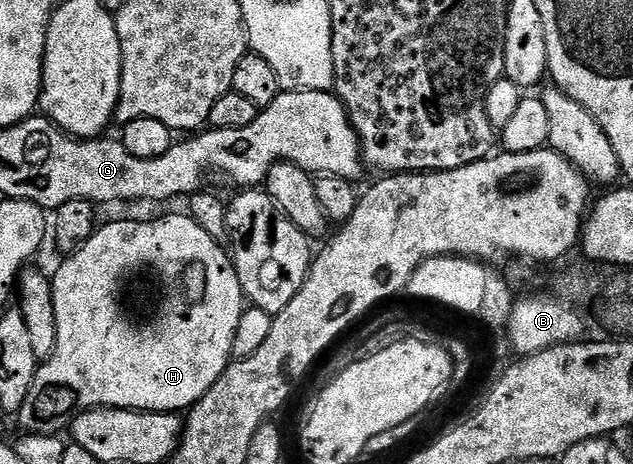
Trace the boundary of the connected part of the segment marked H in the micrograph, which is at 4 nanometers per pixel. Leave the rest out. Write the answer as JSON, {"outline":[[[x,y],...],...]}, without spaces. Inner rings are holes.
{"outline":[[[182,213],[182,215],[166,215],[163,219],[150,219],[147,223],[105,223],[106,222],[103,222],[101,226],[95,230],[93,237],[91,237],[80,250],[67,254],[65,258],[63,258],[66,260],[59,265],[58,272],[53,272],[52,282],[54,285],[54,304],[56,305],[56,349],[52,353],[52,357],[45,360],[45,362],[39,366],[38,372],[34,374],[32,389],[28,389],[28,397],[24,397],[24,405],[16,412],[16,419],[18,419],[19,425],[22,426],[21,430],[23,432],[32,435],[56,435],[65,432],[78,414],[82,411],[90,411],[94,407],[123,407],[129,411],[185,412],[202,400],[204,393],[208,393],[208,389],[212,389],[212,385],[216,385],[218,378],[226,372],[227,367],[229,367],[232,362],[234,353],[232,341],[236,337],[236,325],[240,325],[240,317],[244,310],[244,296],[240,281],[236,277],[234,263],[229,257],[227,248],[223,246],[219,240],[208,237],[208,233],[204,233],[204,229],[200,229],[200,225],[196,225],[196,221],[192,221],[189,214],[186,213]]]}

